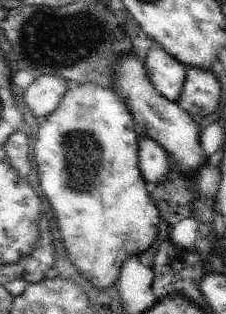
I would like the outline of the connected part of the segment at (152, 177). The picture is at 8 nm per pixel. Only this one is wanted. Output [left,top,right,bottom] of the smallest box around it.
[138,135,169,183]

